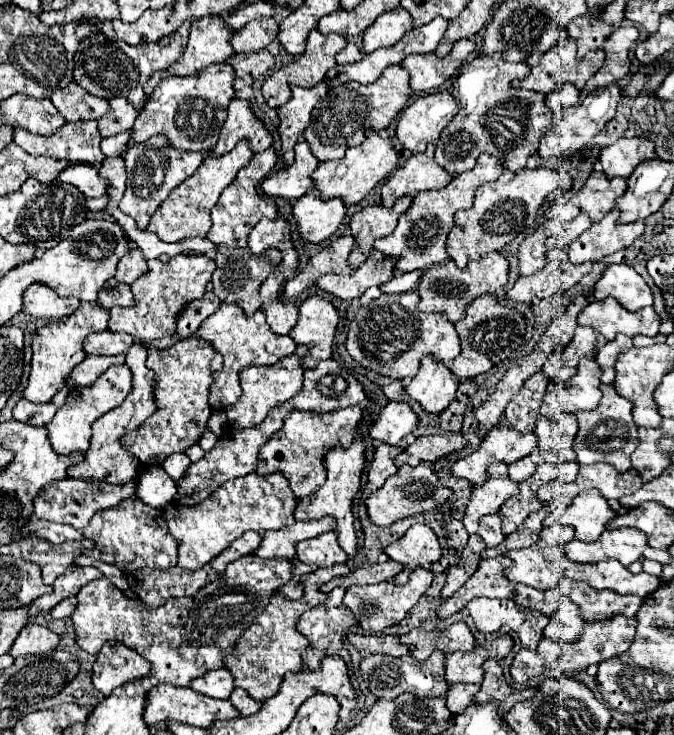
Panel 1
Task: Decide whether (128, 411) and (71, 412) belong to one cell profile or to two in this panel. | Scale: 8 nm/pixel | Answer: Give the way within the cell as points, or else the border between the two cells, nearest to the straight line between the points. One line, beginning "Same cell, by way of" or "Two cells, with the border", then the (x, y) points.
Two cells, with the border (85, 452), (88, 451), (90, 446), (92, 423), (108, 411), (114, 409), (114, 407), (120, 406), (132, 390), (132, 372), (126, 364)

